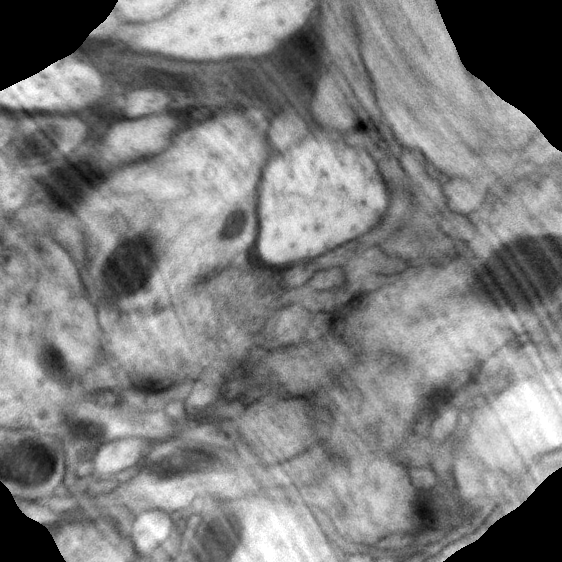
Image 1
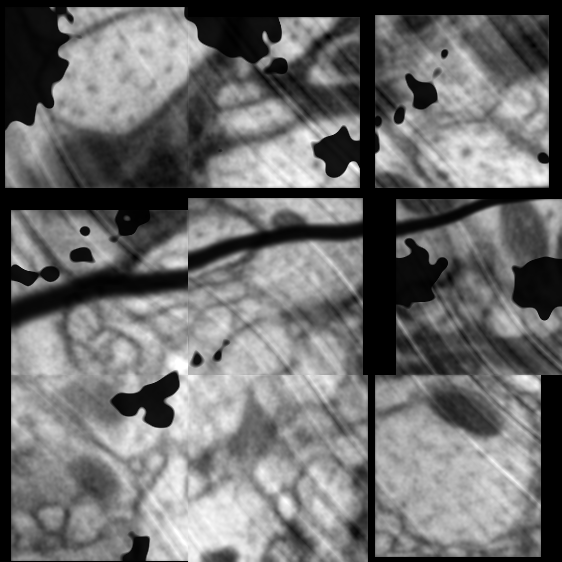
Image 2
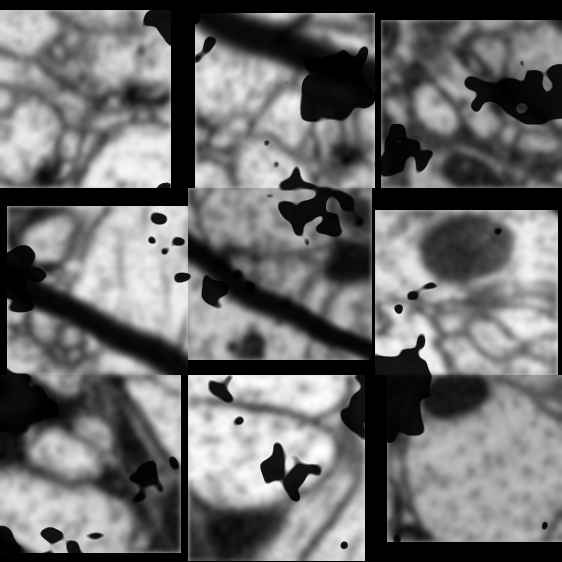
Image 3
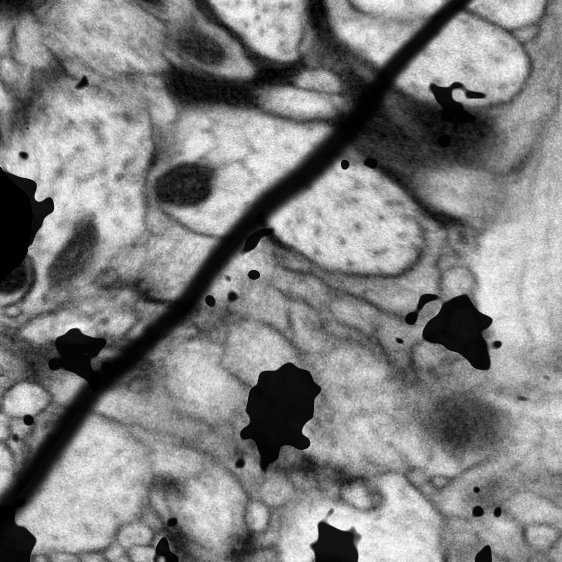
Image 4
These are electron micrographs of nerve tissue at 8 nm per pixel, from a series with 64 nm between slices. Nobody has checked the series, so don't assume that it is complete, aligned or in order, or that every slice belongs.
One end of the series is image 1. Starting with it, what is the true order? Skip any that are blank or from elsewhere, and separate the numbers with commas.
1, 3, 4, 2

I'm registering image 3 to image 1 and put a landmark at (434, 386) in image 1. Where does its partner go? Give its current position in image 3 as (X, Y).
(138, 85)

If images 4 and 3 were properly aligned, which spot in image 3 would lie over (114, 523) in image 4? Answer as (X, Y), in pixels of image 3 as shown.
(555, 514)

